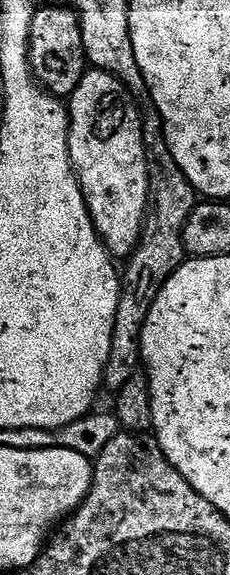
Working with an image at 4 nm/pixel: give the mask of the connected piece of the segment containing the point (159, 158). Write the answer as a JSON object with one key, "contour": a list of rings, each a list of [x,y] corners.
{"contour":[[[146,110],[140,116],[143,145],[147,157],[147,205],[145,206],[145,223],[141,227],[141,240],[138,241],[129,263],[123,267],[121,275],[121,292],[119,293],[119,309],[115,309],[115,329],[111,337],[111,353],[107,357],[103,376],[104,390],[116,393],[127,377],[138,374],[139,356],[141,353],[141,330],[149,312],[149,305],[157,296],[157,290],[177,272],[181,264],[186,262],[185,246],[181,240],[183,225],[193,208],[199,202],[199,196],[187,181],[183,169],[175,165],[175,157],[171,157],[171,149],[165,140],[165,128],[161,126],[161,117],[156,111]]]}

